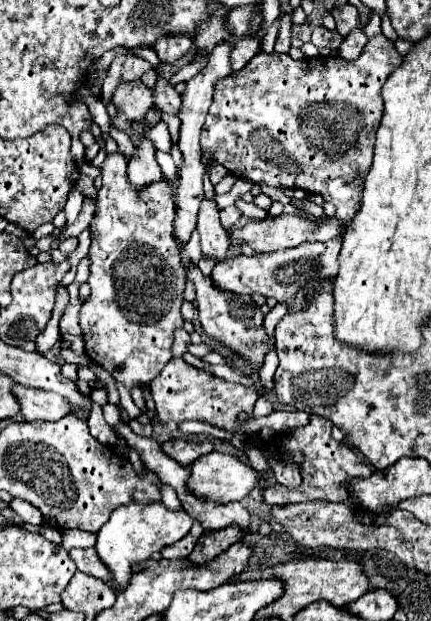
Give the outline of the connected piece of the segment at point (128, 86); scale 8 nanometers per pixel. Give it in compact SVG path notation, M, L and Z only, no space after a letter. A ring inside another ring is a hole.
M126 82L120 84L114 94L112 94L112 102L118 110L118 116L112 120L118 128L126 130L126 134L130 134L130 138L134 142L138 142L144 134L136 134L130 130L130 122L138 120L146 126L144 122L144 114L146 110L152 106L152 92L150 88L146 88L142 82Z

